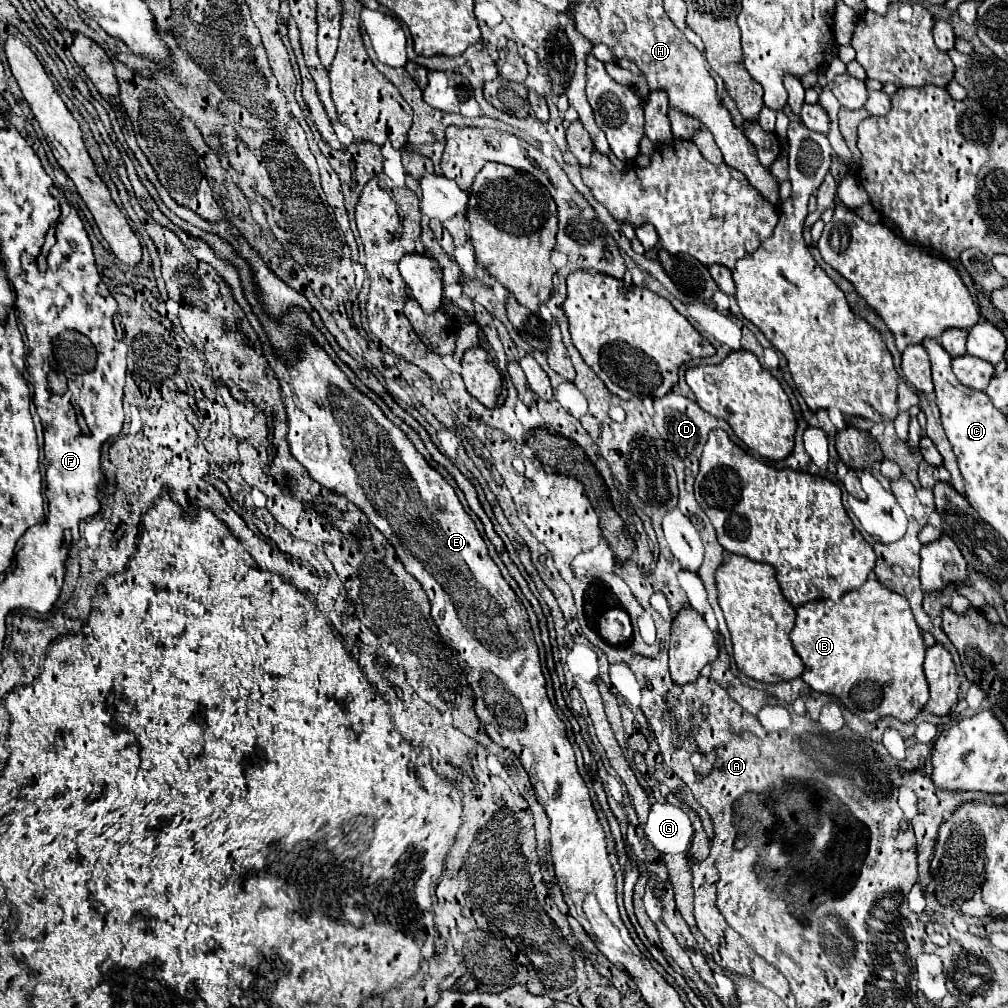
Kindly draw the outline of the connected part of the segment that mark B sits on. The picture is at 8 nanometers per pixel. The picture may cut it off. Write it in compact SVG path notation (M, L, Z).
M870 576L860 588L846 592L838 602L812 600L796 608L796 626L790 632L792 646L804 662L802 680L816 692L836 696L854 716L876 722L882 716L894 716L900 722L912 720L928 702L928 684L922 672L926 646L922 632L910 612L904 596L884 588Z

